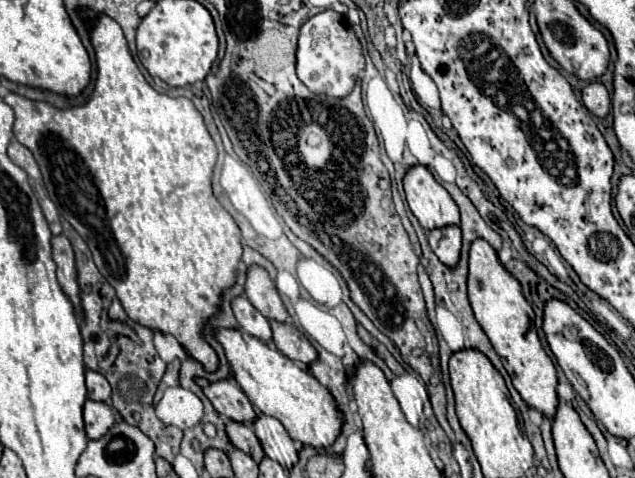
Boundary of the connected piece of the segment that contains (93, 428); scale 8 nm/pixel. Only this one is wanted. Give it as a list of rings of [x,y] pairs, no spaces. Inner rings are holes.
[[[88,399],[84,403],[84,423],[88,439],[98,439],[114,425],[114,413],[108,403]]]

